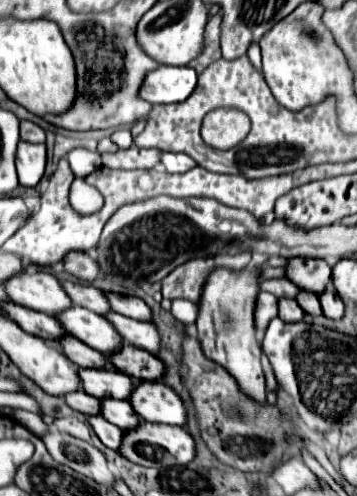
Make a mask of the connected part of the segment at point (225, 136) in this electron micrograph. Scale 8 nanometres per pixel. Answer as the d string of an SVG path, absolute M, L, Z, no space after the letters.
M221 108L205 116L201 136L209 146L229 150L247 136L249 128L249 118L243 112L233 108Z

